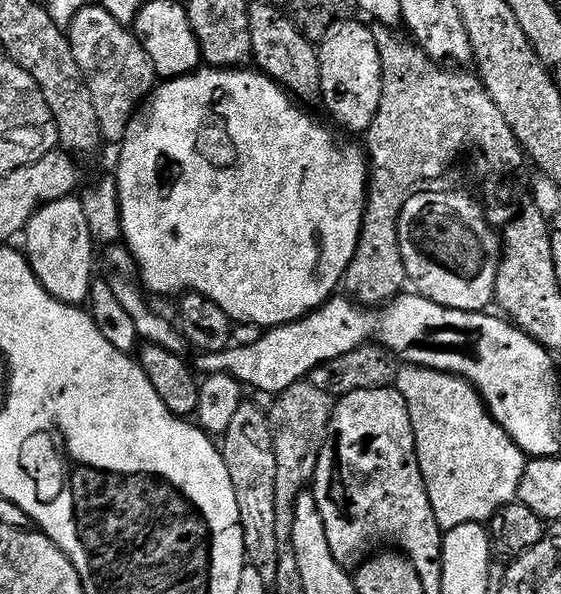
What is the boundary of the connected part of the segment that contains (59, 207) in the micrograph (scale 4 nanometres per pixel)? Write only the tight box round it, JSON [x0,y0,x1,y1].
[23,196,94,307]

